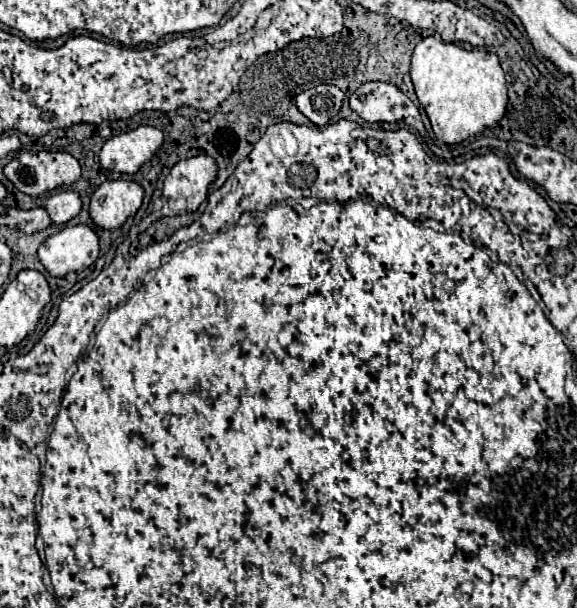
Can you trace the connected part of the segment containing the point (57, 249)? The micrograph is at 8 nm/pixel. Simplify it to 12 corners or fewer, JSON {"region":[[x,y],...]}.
{"region":[[68,225],[38,249],[46,271],[84,271],[100,253],[88,225]]}

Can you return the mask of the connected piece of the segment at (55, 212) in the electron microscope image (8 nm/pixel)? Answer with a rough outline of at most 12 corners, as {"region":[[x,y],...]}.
{"region":[[60,191],[46,201],[52,223],[76,217],[82,199],[76,191]]}

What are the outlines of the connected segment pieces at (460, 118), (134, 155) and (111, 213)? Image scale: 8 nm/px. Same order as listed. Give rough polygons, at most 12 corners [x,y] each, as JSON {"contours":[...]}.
{"contours":[[[436,35],[410,77],[436,137],[454,145],[508,103],[498,55]],[[158,127],[110,137],[104,169],[136,173],[162,145]],[[136,181],[102,183],[90,215],[104,229],[136,215],[144,189]]]}

